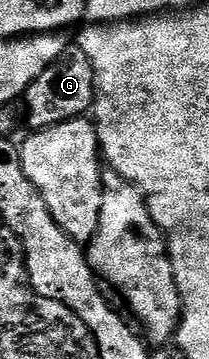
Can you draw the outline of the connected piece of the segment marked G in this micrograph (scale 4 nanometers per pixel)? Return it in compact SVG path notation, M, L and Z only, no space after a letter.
M68 47L63 50L63 56L53 62L37 79L28 87L21 98L23 113L27 116L27 129L34 131L53 127L57 123L65 123L74 117L82 117L95 104L95 80L93 67L78 47Z

